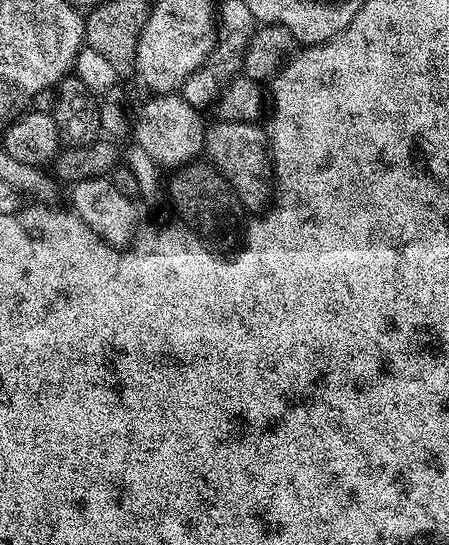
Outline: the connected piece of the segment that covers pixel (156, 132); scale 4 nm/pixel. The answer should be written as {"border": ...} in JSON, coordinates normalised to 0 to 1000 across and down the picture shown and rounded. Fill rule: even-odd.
{"border":[[[399,169],[352,171],[330,180],[303,200],[303,218],[290,229],[301,264],[314,266],[356,306],[399,306],[439,294],[454,281],[454,240],[459,222],[445,217],[448,202],[414,189]]]}

